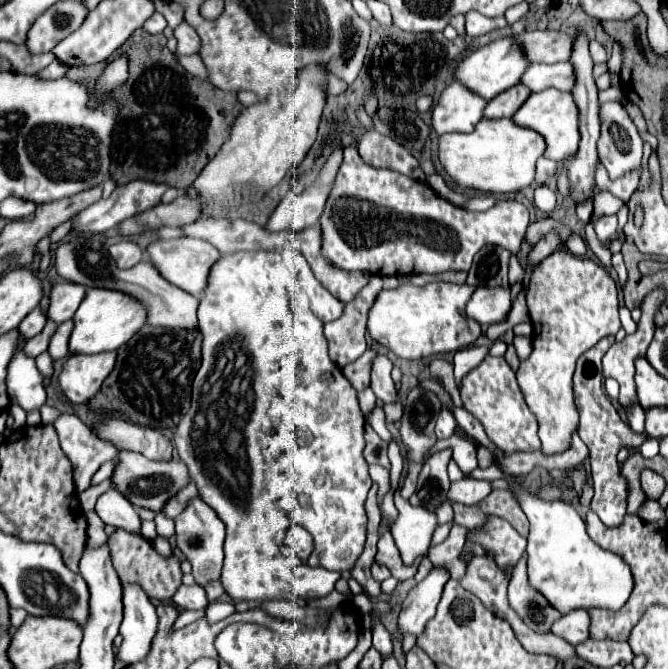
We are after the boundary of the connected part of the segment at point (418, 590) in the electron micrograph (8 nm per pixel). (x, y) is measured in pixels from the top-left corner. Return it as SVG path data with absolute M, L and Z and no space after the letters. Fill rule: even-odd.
M436 566L430 576L426 576L416 588L410 590L406 600L402 602L402 610L398 616L398 628L404 634L420 636L426 630L426 624L434 618L436 606L440 602L440 594L444 584L448 582L448 570Z

